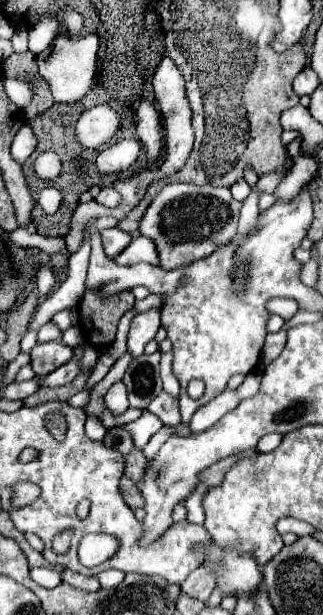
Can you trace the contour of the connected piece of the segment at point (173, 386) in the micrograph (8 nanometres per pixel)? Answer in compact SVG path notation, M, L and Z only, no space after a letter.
M167 352L161 356L161 380L163 380L163 390L171 394L173 398L179 396L179 382L173 374L173 354Z

